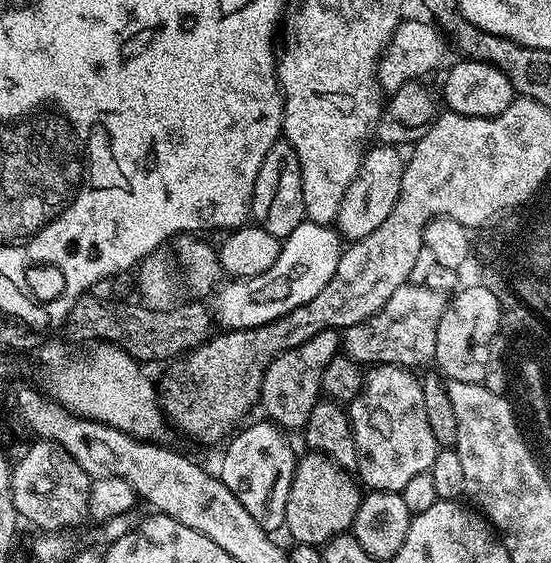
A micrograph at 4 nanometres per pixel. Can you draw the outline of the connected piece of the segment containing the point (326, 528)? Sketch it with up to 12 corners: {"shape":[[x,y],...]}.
{"shape":[[318,452],[294,466],[284,528],[325,546],[353,529],[364,492]]}

